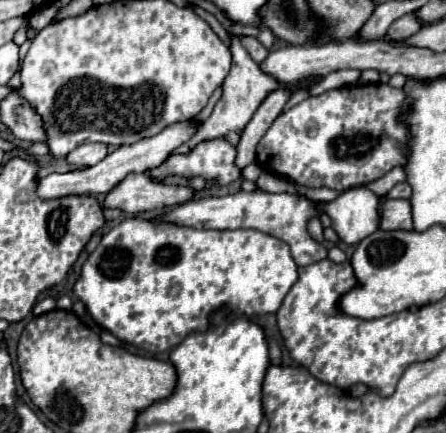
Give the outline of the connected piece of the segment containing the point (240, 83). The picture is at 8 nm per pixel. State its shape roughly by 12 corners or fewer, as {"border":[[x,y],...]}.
{"border":[[229,33],[233,65],[223,95],[189,145],[225,135],[233,145],[259,103],[283,87]]}

